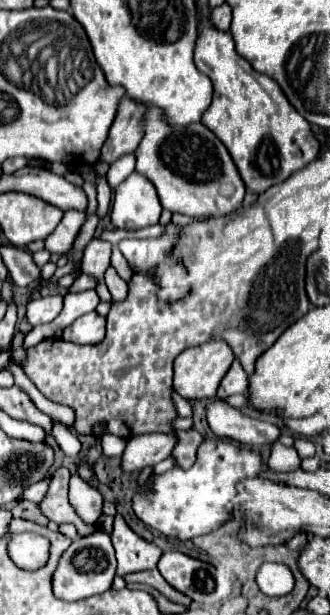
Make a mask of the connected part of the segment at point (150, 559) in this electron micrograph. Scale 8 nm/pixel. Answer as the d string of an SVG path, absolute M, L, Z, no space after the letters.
M116 515L114 519L114 531L112 531L112 545L116 549L116 559L118 559L118 575L126 573L136 573L136 571L146 571L154 569L162 551L138 537L122 519L122 515Z

